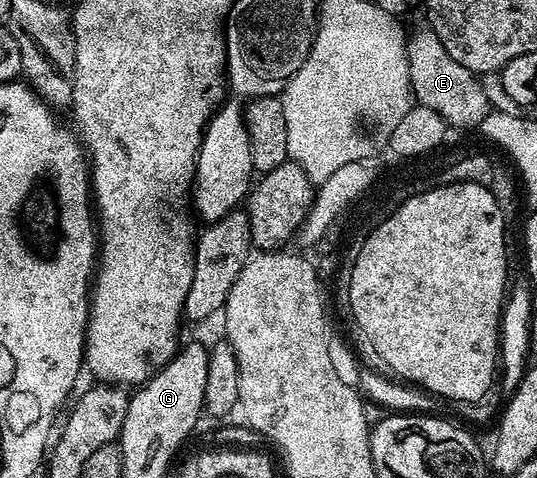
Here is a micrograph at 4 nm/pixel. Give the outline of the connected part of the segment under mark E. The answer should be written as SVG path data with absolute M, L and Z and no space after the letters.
M420 26L410 31L406 45L414 101L423 107L432 108L454 129L478 127L481 120L491 112L478 77L449 56L429 26Z

